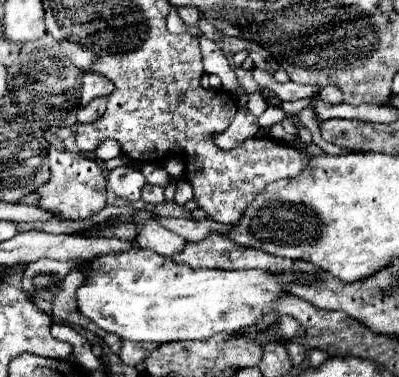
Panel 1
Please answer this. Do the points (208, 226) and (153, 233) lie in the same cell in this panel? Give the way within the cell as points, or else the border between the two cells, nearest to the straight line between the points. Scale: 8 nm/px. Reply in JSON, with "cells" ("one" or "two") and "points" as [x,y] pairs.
{"cells":"two","points":[[155,215],[157,223],[160,223],[162,226],[164,226],[164,228],[167,228],[174,234],[183,236],[187,240],[187,242]]}

